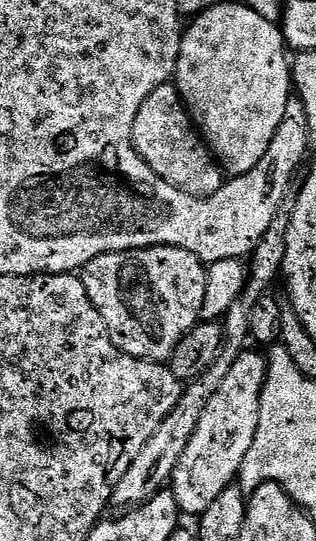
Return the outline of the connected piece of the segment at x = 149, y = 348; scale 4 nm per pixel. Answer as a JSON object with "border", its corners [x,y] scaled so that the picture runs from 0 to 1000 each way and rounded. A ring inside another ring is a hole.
{"border":[[[560,455],[326,470],[285,481],[259,501],[266,530],[323,584],[345,628],[399,658],[513,671],[541,664],[557,638],[636,593],[655,506],[627,473]]]}

